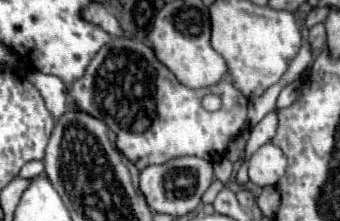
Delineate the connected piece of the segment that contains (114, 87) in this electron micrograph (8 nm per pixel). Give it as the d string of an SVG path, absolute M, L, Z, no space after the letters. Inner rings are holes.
M114 38L112 42L108 42L96 54L86 74L70 86L70 96L72 96L72 106L104 120L110 126L110 130L118 134L116 144L120 152L126 158L130 158L138 166L138 170L144 170L150 164L164 164L170 158L178 158L178 156L198 156L208 162L220 162L228 150L230 140L244 128L246 110L248 110L248 98L230 80L222 80L214 88L206 88L206 90L186 88L156 58L154 50L146 42L134 38ZM208 92L216 92L218 96L222 96L220 110L216 112L204 110L202 98Z

